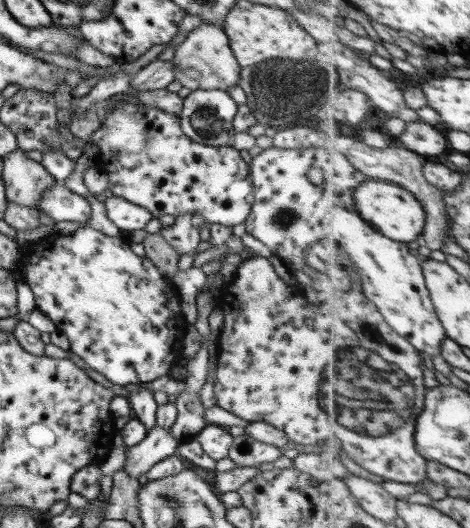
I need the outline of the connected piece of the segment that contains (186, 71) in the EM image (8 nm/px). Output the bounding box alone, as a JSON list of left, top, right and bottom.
[172,21,240,91]

